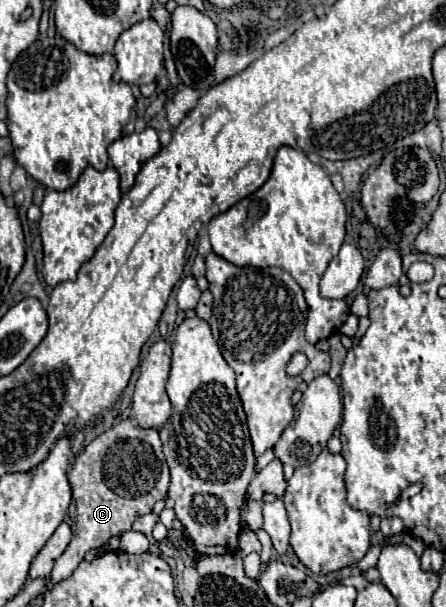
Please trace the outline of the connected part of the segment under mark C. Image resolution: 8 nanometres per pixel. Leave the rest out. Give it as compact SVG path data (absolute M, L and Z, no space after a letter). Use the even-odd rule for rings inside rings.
M133 417L117 423L113 429L91 441L81 455L77 455L75 465L69 471L69 485L69 525L73 529L73 539L65 553L55 561L45 591L49 591L55 583L61 583L61 579L69 579L87 551L99 549L111 537L119 537L123 531L129 531L135 517L151 513L153 505L159 499L165 499L169 487L169 467L161 451L157 429L143 429ZM107 461L111 465L109 479L105 477ZM113 489L127 489L127 493Z

